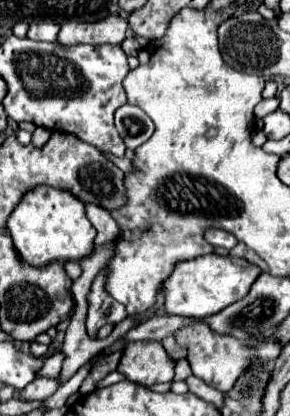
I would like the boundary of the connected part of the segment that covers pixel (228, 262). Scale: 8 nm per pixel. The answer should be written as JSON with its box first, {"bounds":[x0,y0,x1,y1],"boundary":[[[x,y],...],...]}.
{"bounds":[165,256,261,316],"boundary":[[[199,256],[195,260],[179,262],[173,270],[173,274],[165,280],[165,310],[169,314],[181,314],[181,316],[211,316],[219,310],[227,308],[229,304],[245,298],[251,284],[261,274],[261,268],[245,262],[241,258],[233,256]]]}

